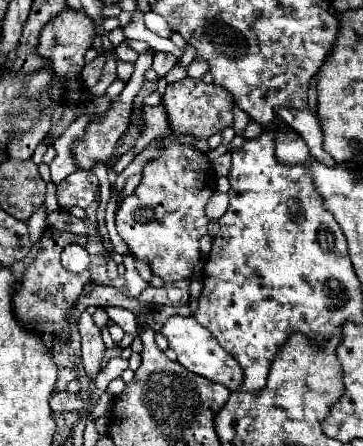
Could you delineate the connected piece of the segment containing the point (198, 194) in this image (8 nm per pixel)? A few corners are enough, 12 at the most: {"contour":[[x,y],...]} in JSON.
{"contour":[[170,131],[116,211],[130,253],[190,279],[214,168]]}

